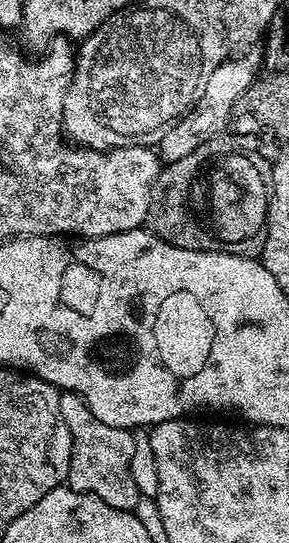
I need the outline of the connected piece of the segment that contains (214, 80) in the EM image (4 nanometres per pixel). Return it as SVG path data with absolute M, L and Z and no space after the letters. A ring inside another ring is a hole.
M256 47L249 48L243 55L236 55L216 67L215 71L208 77L207 86L201 92L200 99L185 114L175 122L168 125L160 139L158 153L165 164L178 162L184 159L185 155L190 155L202 144L207 144L210 140L217 138L223 130L229 128L231 113L240 95L244 93L259 78L264 63L263 52ZM244 56L244 57L242 57ZM260 69L260 72L258 73Z

